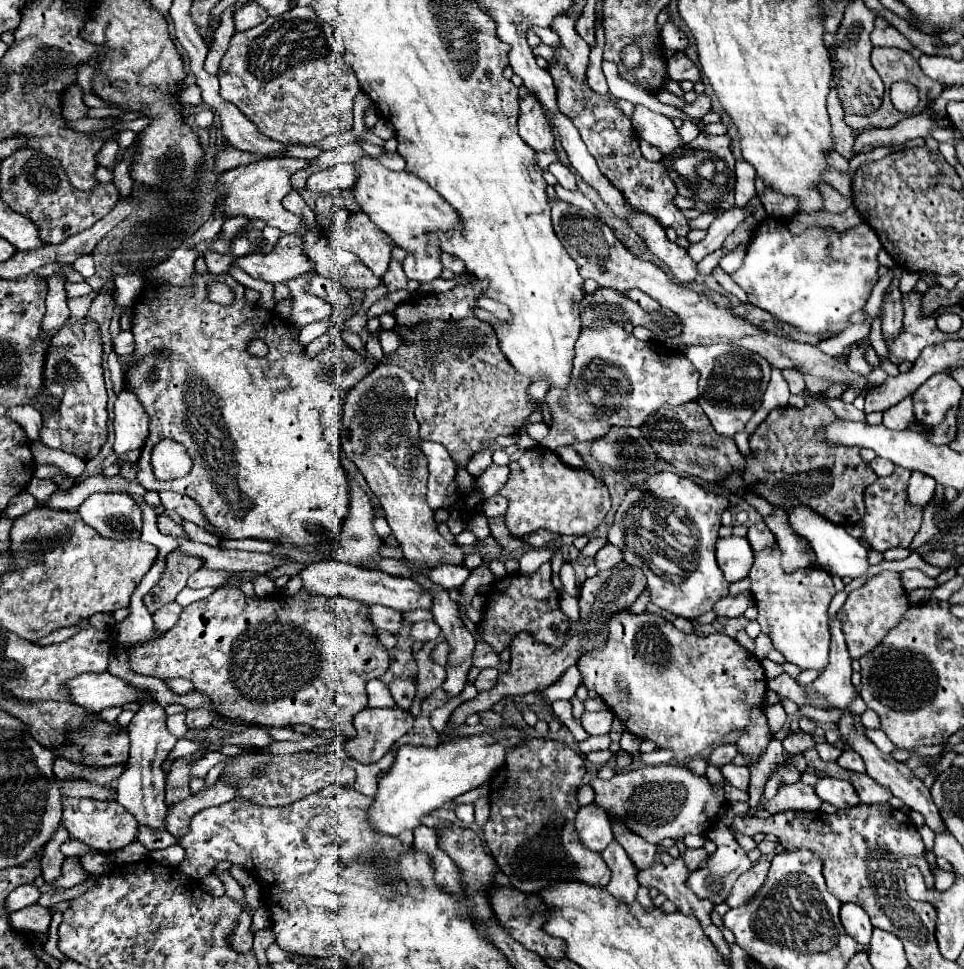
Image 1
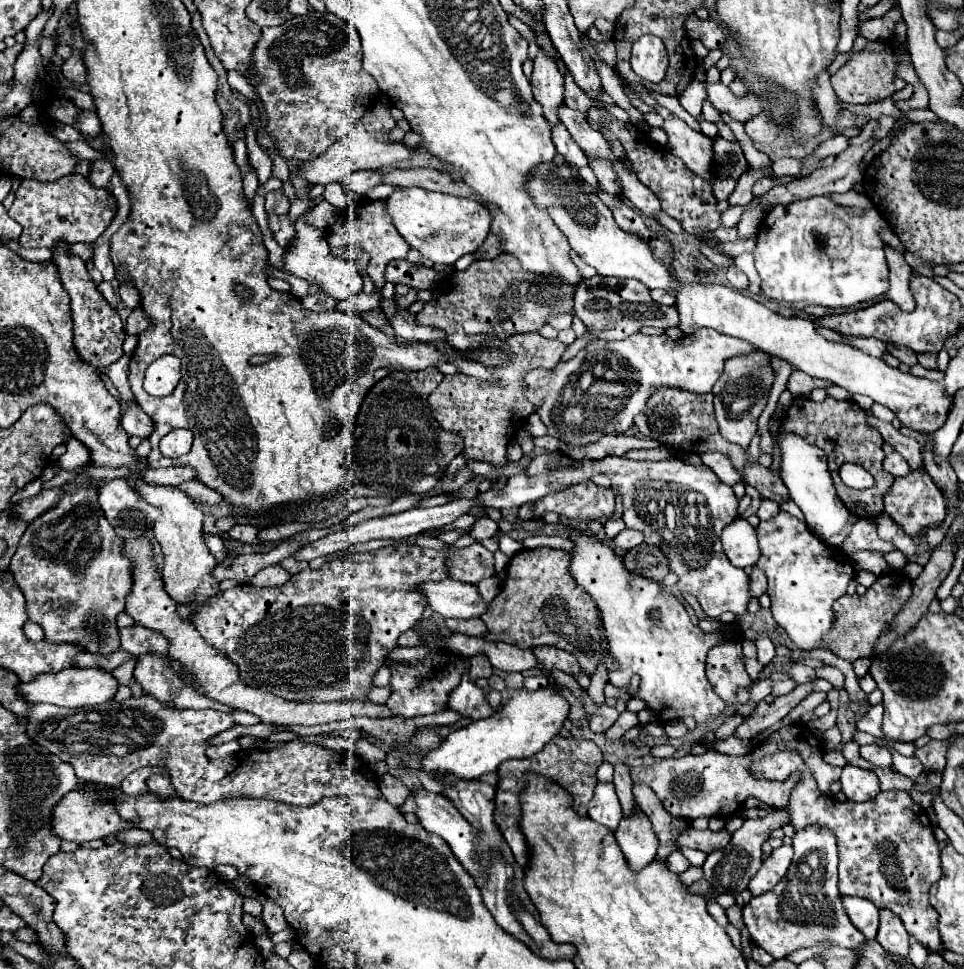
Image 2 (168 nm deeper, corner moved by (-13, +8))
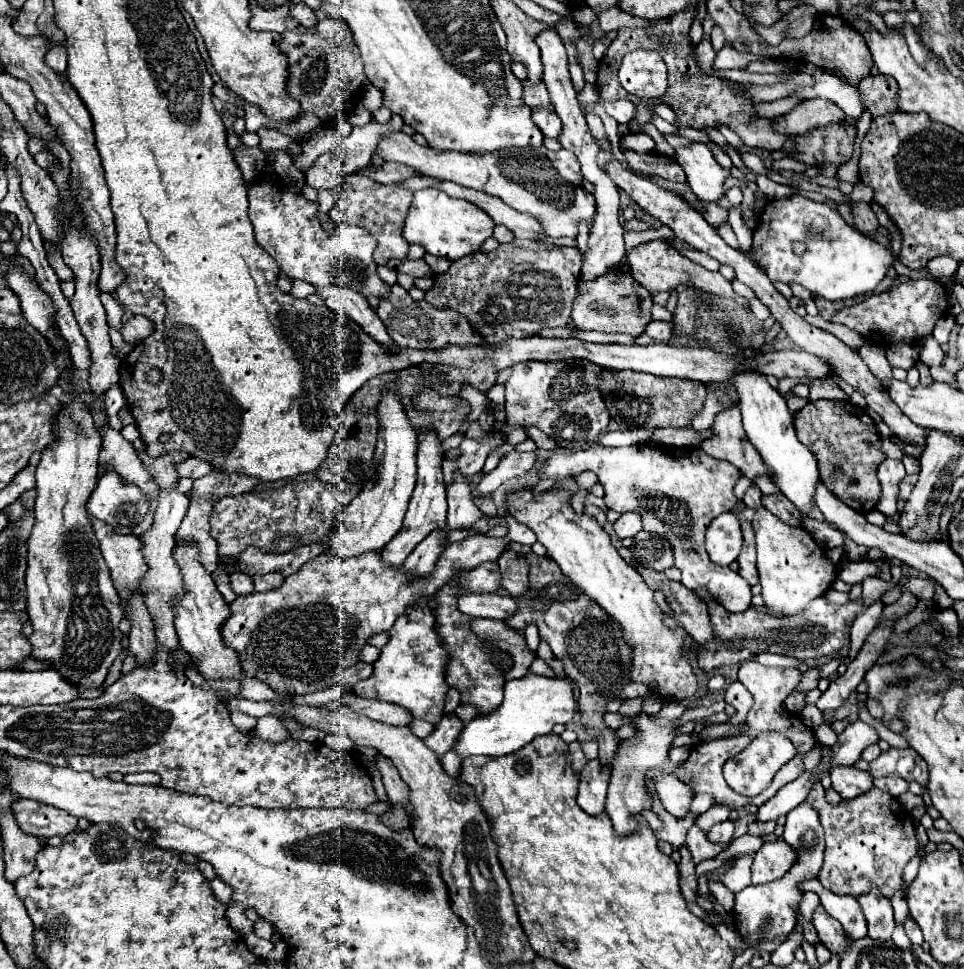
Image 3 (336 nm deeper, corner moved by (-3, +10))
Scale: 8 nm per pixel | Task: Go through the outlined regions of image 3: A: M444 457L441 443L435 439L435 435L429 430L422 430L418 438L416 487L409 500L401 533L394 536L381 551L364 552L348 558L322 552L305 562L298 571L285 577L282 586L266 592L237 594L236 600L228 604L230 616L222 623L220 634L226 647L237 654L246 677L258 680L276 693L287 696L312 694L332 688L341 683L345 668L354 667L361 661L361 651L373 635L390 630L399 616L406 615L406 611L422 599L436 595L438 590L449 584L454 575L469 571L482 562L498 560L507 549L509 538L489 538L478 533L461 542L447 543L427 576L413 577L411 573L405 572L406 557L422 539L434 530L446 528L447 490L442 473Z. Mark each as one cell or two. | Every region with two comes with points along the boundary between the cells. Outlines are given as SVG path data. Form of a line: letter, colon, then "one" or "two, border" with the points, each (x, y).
A: two, border (381, 551), (381, 556), (388, 563), (403, 565)

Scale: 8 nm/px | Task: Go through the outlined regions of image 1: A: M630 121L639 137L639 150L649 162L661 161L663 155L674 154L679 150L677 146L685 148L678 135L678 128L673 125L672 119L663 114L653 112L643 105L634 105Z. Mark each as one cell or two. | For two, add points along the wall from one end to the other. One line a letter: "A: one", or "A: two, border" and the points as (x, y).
A: two, border (639, 139), (641, 137), (646, 139), (663, 154)

